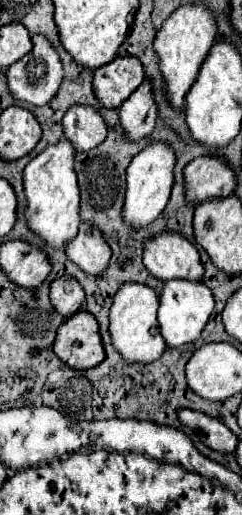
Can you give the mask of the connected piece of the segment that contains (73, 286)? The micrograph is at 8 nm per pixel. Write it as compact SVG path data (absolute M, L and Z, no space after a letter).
M61 276L51 284L51 304L65 318L71 318L85 308L85 290L73 276Z

